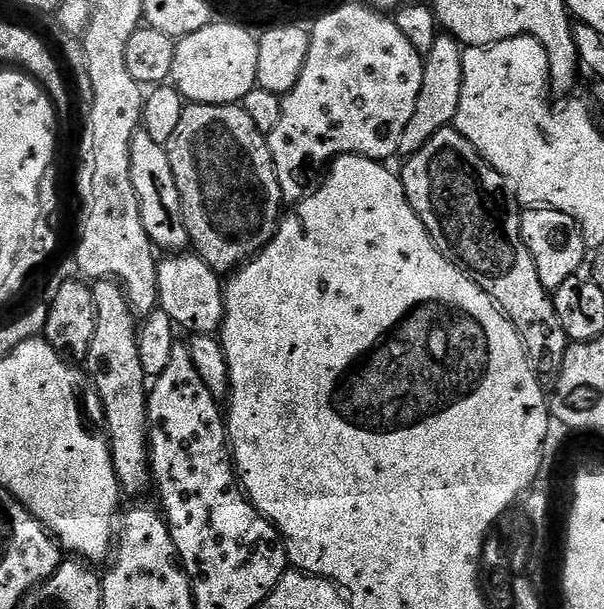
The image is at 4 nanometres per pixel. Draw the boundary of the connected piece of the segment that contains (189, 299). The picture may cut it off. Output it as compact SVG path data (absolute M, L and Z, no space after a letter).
M178 252L165 258L158 265L159 309L173 320L175 327L184 328L188 334L215 335L221 329L225 314L225 291L221 277L193 252Z

